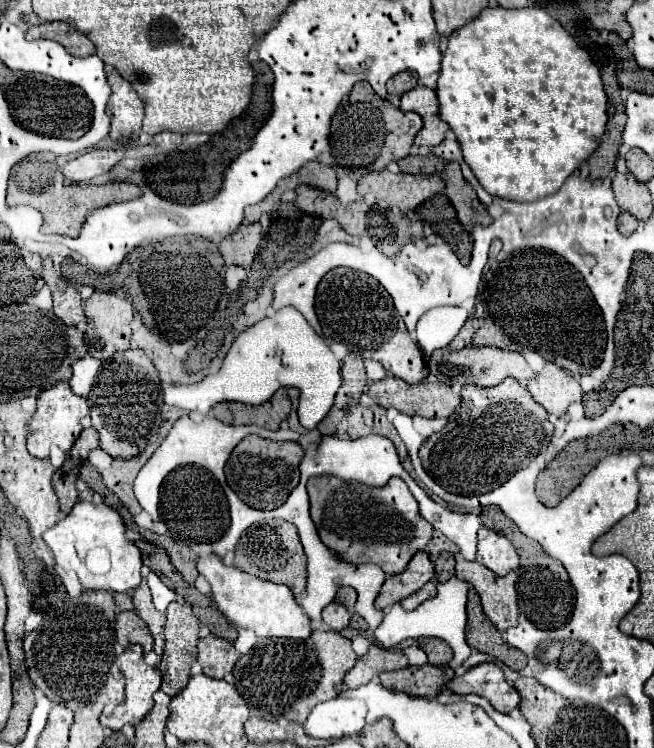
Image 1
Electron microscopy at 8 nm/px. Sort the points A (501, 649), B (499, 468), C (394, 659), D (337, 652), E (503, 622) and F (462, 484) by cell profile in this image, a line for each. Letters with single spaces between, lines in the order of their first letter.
A
B F
C
D
E

